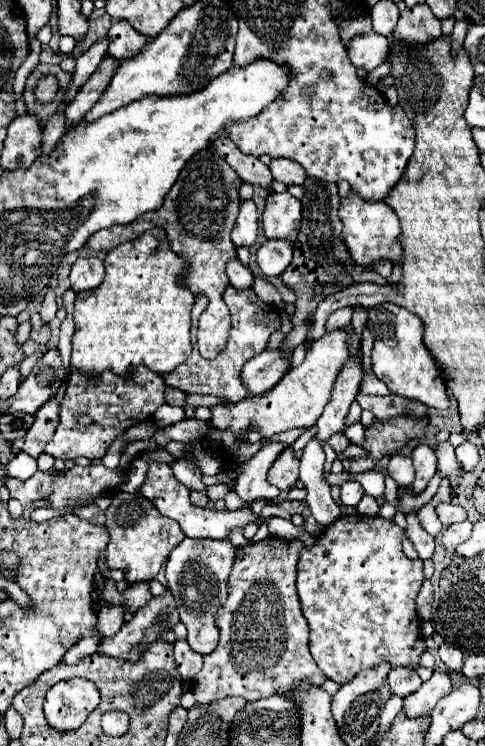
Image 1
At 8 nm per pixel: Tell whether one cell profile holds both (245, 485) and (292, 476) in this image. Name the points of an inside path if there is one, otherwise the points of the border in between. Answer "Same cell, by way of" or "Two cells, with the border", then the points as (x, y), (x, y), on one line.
Two cells, with the border (281, 491), (267, 481), (267, 475), (272, 464), (280, 457), (280, 454), (282, 454), (287, 446)

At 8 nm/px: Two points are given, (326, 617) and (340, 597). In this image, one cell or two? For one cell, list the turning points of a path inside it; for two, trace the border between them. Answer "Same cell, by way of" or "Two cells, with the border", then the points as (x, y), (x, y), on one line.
Same cell, by way of (331, 603)

